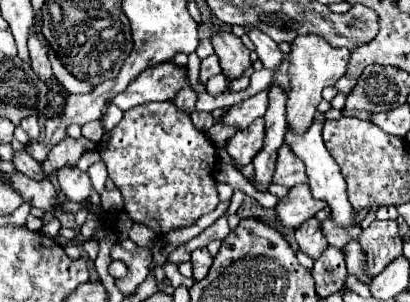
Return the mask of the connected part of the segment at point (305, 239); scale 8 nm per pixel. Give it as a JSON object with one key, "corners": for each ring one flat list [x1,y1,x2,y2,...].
{"corners":[[311,218,307,222,303,222,297,230,295,230,295,240,299,244,299,250,303,254,307,254,309,258,317,258,321,256,321,252,327,246,327,240,321,236,321,228,319,228,319,220]]}

